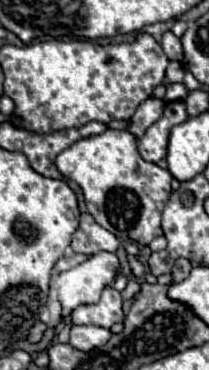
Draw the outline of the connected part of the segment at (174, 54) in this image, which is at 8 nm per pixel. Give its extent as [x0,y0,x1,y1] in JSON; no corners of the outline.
[161,32,183,60]

